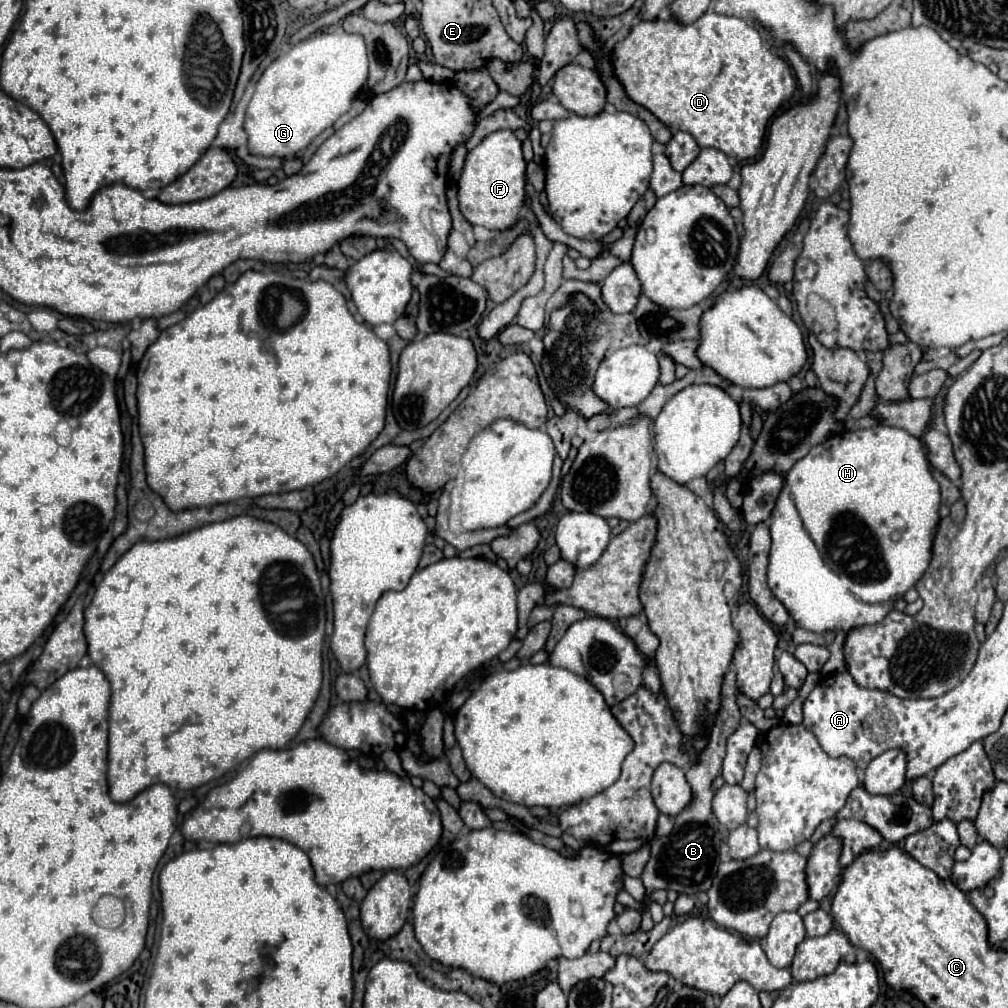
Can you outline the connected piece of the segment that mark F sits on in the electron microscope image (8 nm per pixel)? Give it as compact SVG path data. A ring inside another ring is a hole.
M510 129L494 131L466 155L464 169L458 179L460 211L472 225L482 225L486 229L498 231L510 229L510 225L518 221L518 213L524 205L524 187L526 161L522 157L522 143Z

